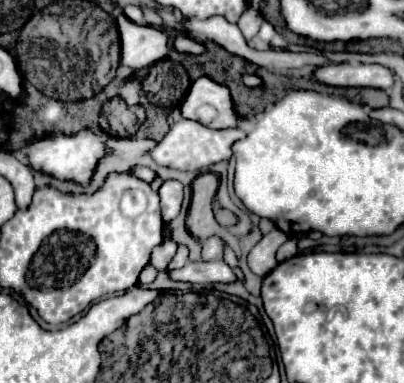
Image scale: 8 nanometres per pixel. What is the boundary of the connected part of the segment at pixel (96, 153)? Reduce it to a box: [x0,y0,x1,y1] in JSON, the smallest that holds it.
[26,129,110,187]

